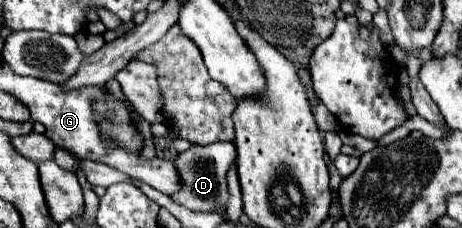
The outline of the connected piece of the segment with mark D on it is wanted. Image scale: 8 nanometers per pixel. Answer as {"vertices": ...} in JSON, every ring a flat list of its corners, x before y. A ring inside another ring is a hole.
{"vertices":[[213,142,207,146,193,146,173,160,181,188,171,194,171,198,179,204,189,208,191,212,223,212,229,204,229,186,227,186,227,172,235,164,237,150,233,142]]}

